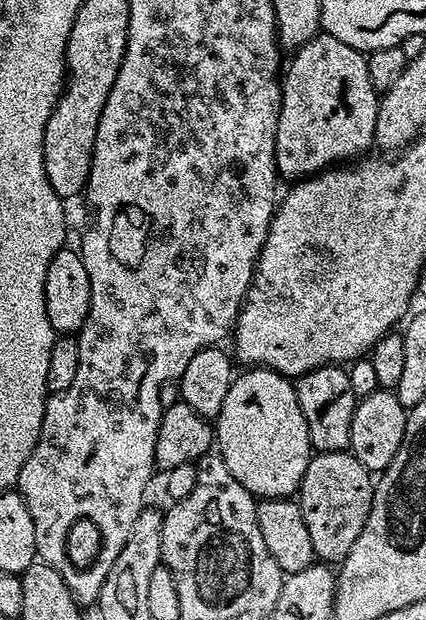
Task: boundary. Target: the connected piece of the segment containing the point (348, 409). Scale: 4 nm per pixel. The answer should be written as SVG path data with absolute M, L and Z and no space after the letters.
M343 366L314 368L294 381L295 393L307 419L311 447L316 453L346 452L351 446L351 423L357 397L350 389L348 369Z

